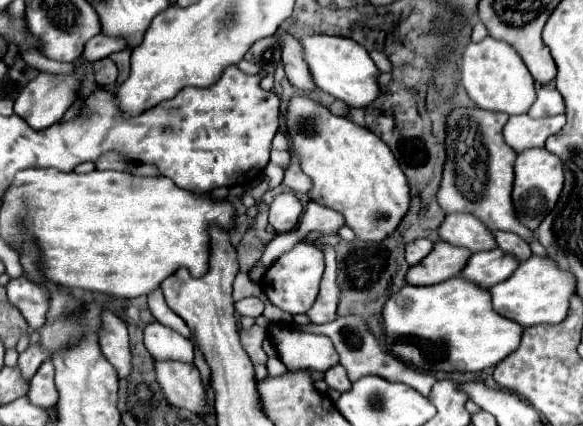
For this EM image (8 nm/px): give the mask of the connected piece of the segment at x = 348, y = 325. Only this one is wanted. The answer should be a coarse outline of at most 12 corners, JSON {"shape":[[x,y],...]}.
{"shape":[[363,316],[295,326],[333,340],[355,382],[375,374],[429,396],[437,378],[389,354]]}

